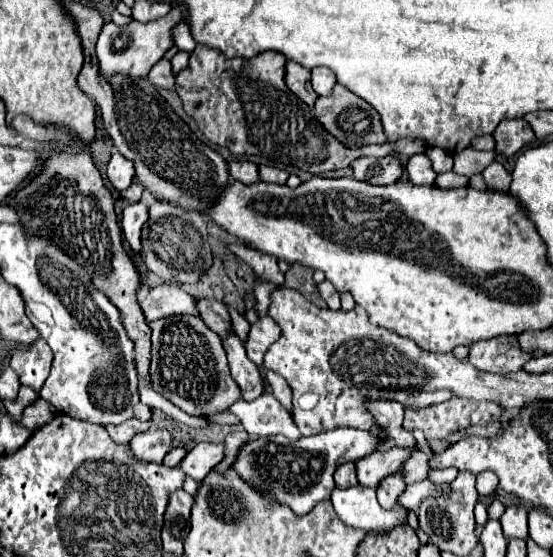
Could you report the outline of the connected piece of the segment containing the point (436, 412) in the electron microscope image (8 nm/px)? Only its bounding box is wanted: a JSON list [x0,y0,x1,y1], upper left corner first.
[403,398,503,452]

